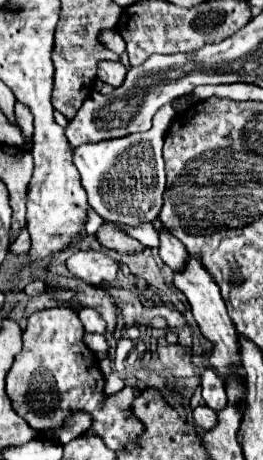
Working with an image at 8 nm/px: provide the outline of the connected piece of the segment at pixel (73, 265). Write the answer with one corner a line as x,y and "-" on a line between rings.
77,251
67,259
67,269
91,285
113,281
117,277
117,261
103,251

